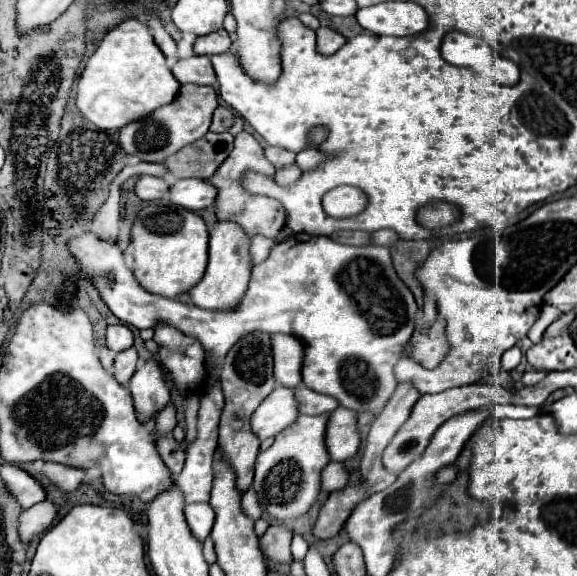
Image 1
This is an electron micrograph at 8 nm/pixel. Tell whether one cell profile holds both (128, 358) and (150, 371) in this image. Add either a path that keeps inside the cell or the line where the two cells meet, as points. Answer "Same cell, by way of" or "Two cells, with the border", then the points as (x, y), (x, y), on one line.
Two cells, with the border (127, 387), (130, 378), (132, 378), (132, 376), (136, 373), (137, 365), (140, 363), (140, 361)

